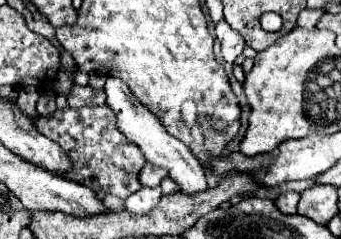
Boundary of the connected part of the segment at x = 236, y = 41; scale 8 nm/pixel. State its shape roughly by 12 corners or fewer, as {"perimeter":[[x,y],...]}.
{"perimeter":[[225,20],[217,22],[215,36],[225,62],[233,64],[245,42]]}

